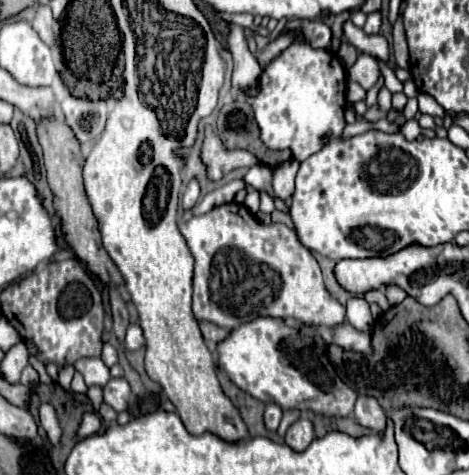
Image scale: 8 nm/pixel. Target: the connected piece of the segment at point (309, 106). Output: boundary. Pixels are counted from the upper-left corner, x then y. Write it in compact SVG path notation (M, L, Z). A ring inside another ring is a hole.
M292 43L270 65L264 67L258 95L252 99L262 143L272 151L290 149L296 161L308 159L326 133L342 135L346 107L346 69L336 53L312 49L306 43Z

